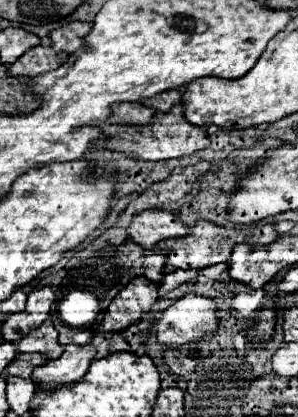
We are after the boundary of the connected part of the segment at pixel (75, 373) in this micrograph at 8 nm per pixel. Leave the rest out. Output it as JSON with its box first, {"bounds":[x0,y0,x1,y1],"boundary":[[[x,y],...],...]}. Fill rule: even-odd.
{"bounds":[34,344,98,386],"boundary":[[[68,344],[58,360],[50,360],[48,364],[34,368],[34,382],[38,386],[74,384],[88,372],[96,352],[98,350],[92,344]]]}

